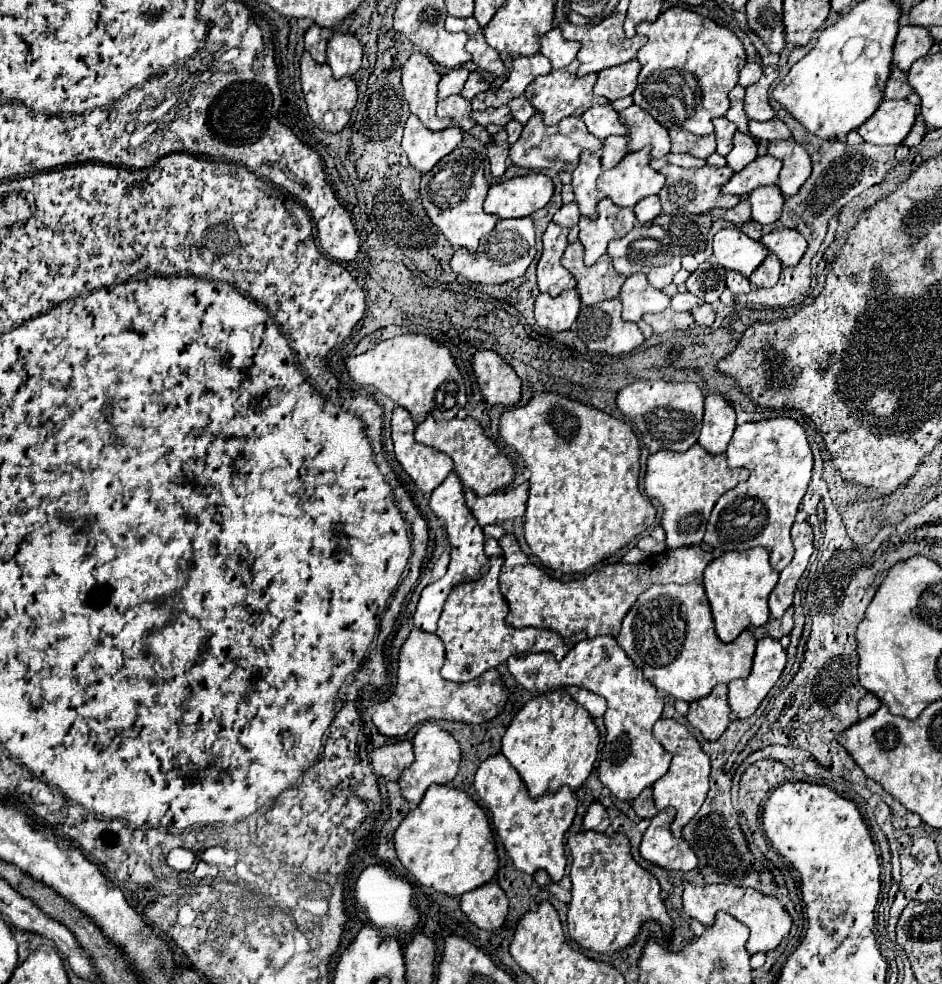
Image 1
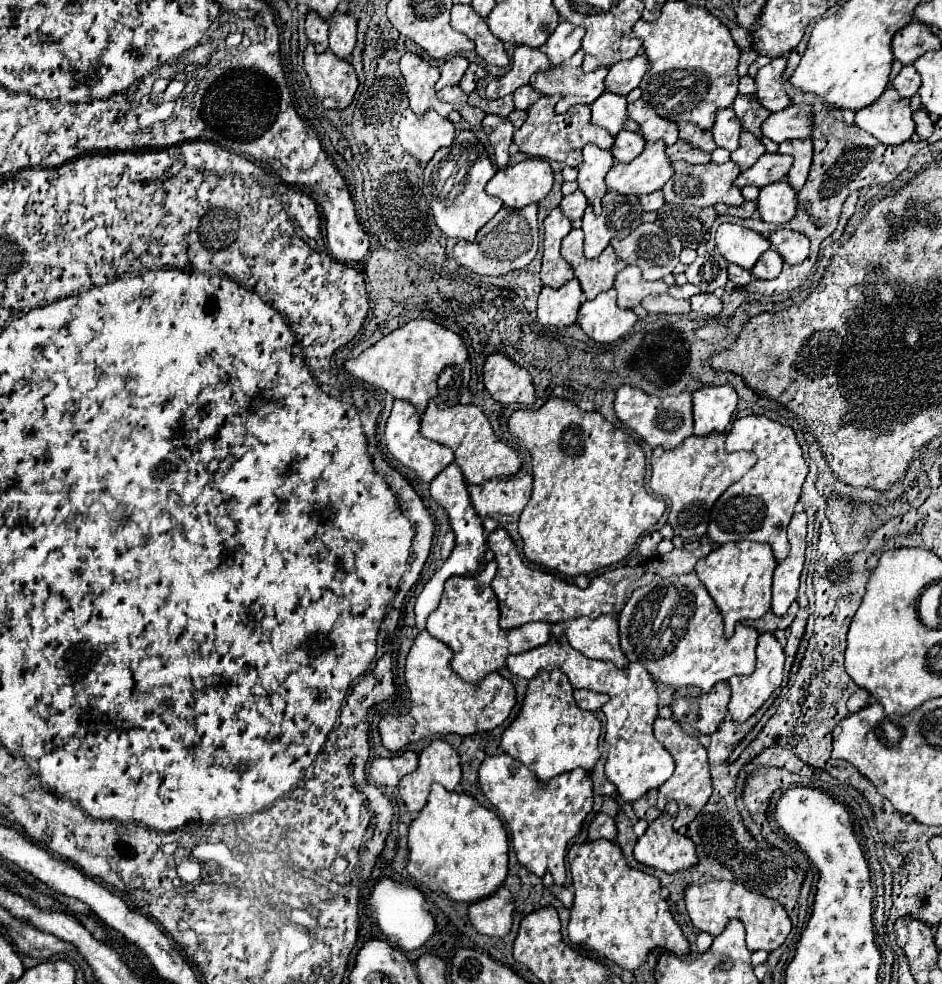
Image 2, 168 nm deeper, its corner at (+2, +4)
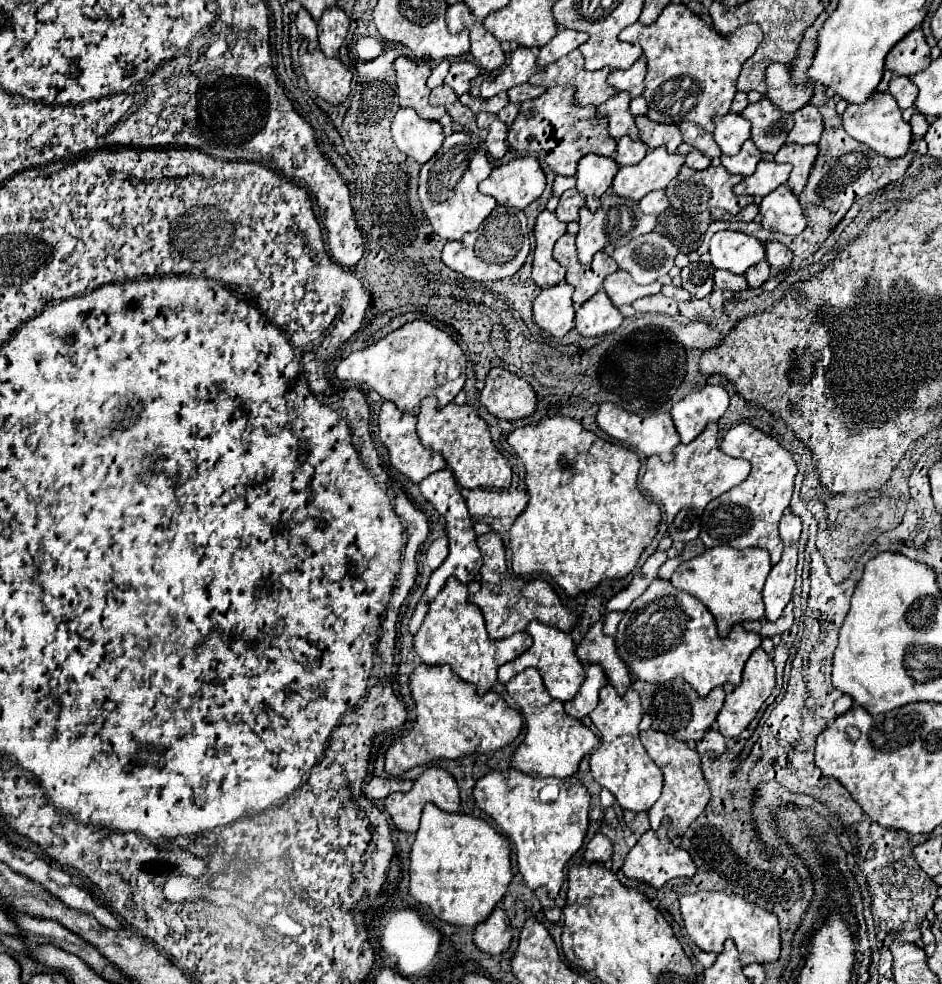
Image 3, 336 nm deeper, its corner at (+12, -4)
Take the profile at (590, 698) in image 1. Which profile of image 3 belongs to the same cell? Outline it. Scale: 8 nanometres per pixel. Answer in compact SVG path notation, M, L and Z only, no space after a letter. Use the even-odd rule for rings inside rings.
M596 666L596 676L594 678L586 678L586 682L580 688L580 694L576 694L574 700L568 700L564 704L564 710L568 716L582 720L584 716L588 716L596 706L598 706L598 690L606 684L606 676L602 672L600 666Z

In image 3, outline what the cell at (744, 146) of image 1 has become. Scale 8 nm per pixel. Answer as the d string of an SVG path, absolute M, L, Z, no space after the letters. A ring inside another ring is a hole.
M746 140L736 156L720 156L722 166L740 176L750 176L756 170L756 164L760 162L760 150L752 144L752 140Z

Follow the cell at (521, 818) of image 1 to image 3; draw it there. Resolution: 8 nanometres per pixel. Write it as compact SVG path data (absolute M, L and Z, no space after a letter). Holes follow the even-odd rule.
M494 770L476 782L474 800L482 812L494 818L494 822L514 844L518 870L526 886L532 890L546 886L548 896L556 898L564 882L564 866L582 846L586 836L590 810L590 794L586 786L576 776L564 780L532 778L516 770Z

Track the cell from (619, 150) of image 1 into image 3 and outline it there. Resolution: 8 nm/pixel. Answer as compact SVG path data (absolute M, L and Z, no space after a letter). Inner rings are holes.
M628 136L620 138L618 140L618 146L616 146L616 162L620 166L632 166L632 164L638 164L648 152L648 146L640 140L630 140Z

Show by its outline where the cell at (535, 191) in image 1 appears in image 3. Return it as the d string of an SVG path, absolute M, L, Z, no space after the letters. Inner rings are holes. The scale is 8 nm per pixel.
M516 158L504 166L492 170L492 174L480 184L480 192L496 198L502 206L526 208L546 188L544 172L536 158Z

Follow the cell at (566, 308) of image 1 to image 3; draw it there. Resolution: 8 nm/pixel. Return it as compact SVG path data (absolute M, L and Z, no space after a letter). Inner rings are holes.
M570 284L544 288L534 300L534 324L556 338L562 338L574 326L572 292L574 288Z

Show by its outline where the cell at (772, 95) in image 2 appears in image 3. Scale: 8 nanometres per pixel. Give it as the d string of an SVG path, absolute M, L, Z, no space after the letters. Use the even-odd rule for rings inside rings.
M770 64L766 70L766 98L782 112L796 112L806 106L812 96L812 86L792 86L784 64Z

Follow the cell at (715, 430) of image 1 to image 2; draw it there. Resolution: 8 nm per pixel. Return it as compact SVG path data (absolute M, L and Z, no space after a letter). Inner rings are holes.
M730 384L706 386L692 392L694 434L706 436L710 432L724 432L732 420L738 404L738 394Z

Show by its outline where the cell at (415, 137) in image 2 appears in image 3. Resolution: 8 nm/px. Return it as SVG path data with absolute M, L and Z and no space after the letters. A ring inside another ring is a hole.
M400 108L392 122L392 138L400 152L414 158L418 164L426 164L442 146L442 126L432 120L420 118L410 108Z

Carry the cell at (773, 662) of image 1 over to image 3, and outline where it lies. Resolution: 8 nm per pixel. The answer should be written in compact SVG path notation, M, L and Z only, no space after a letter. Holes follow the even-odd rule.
M756 648L756 650L752 652L752 656L748 658L746 666L744 666L744 674L742 674L740 686L724 684L726 700L724 700L724 706L722 706L722 710L720 710L720 714L718 714L718 720L716 720L722 736L728 736L728 738L740 736L740 732L754 720L754 716L756 716L756 712L760 710L760 706L764 704L764 700L772 694L774 682L776 682L776 676L774 676L772 658L770 658L762 648Z

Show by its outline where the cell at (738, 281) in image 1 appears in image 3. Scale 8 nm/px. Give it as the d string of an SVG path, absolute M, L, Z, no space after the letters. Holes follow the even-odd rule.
M716 270L714 272L714 284L716 284L716 288L730 290L730 292L740 292L740 290L746 290L748 288L744 276L732 274L728 270Z

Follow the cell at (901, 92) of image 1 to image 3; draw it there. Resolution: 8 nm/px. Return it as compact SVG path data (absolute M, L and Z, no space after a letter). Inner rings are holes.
M894 76L894 78L890 80L888 92L892 94L892 98L898 102L898 106L900 106L902 110L914 106L914 100L916 100L916 96L918 96L918 88L910 82L908 76Z

